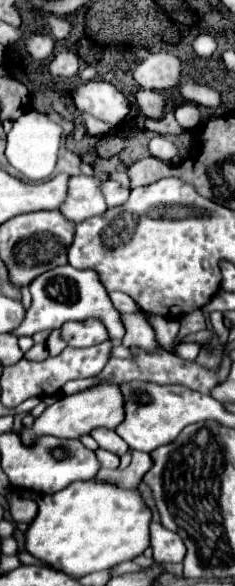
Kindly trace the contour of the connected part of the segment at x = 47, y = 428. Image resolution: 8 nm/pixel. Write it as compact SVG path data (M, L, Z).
M106 382L72 396L62 396L58 402L48 406L42 412L42 416L34 420L30 428L20 430L20 440L28 446L34 446L36 440L42 436L56 436L62 440L80 440L84 434L90 434L94 428L114 430L122 420L124 420L124 400L122 400L120 388L116 384Z

